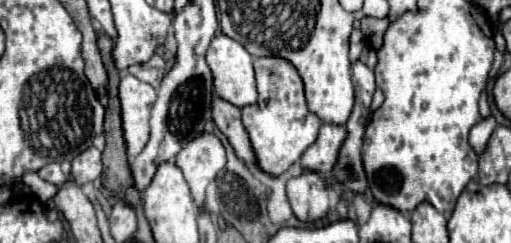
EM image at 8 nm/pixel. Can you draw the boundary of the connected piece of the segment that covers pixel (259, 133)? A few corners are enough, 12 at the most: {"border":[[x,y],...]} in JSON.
{"border":[[254,58],[242,108],[258,166],[280,176],[316,140],[292,62]]}

